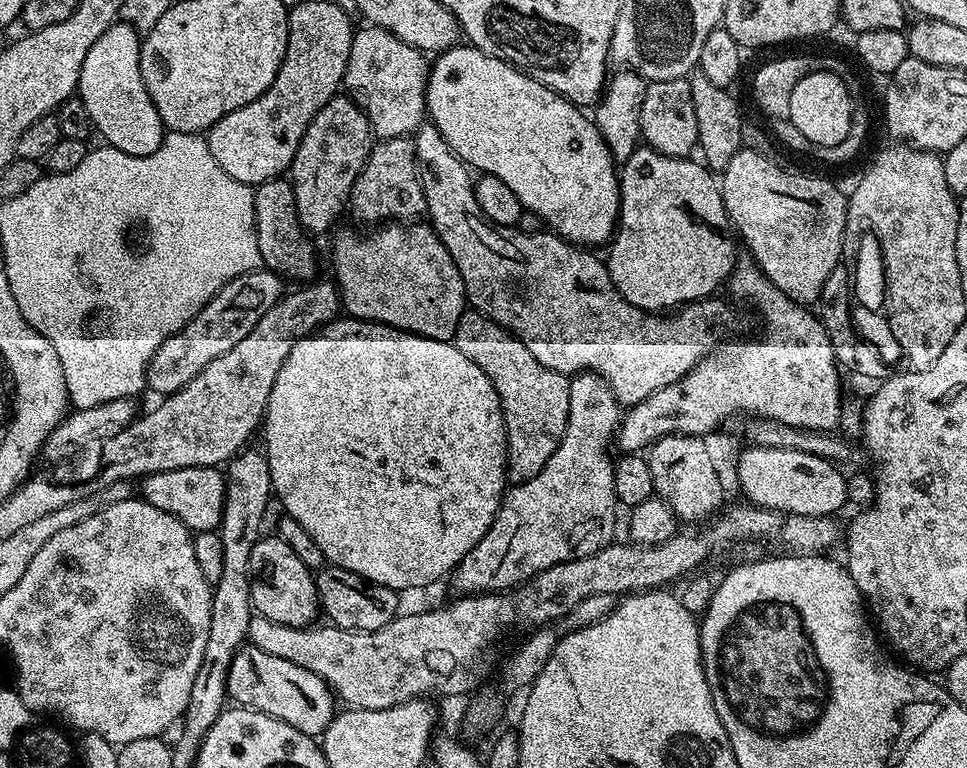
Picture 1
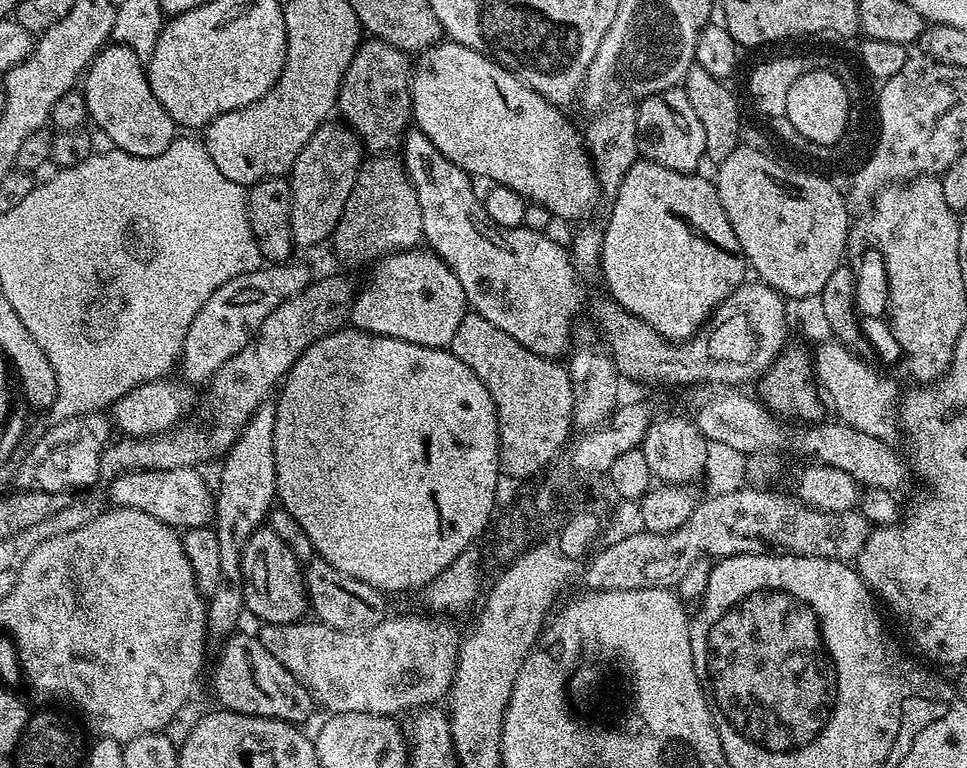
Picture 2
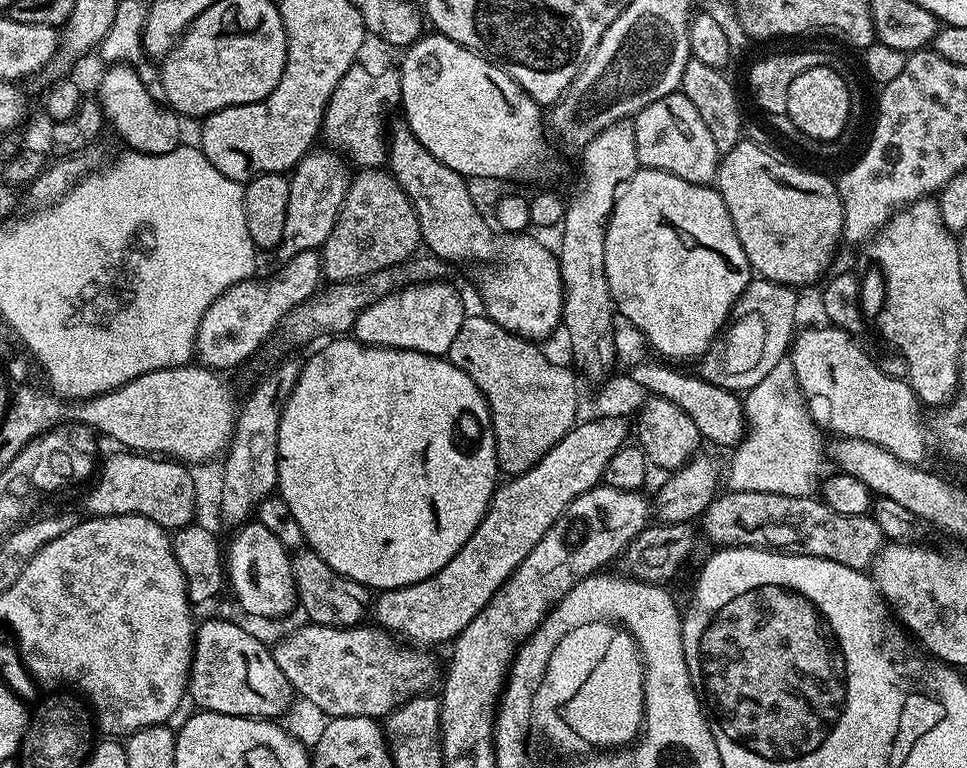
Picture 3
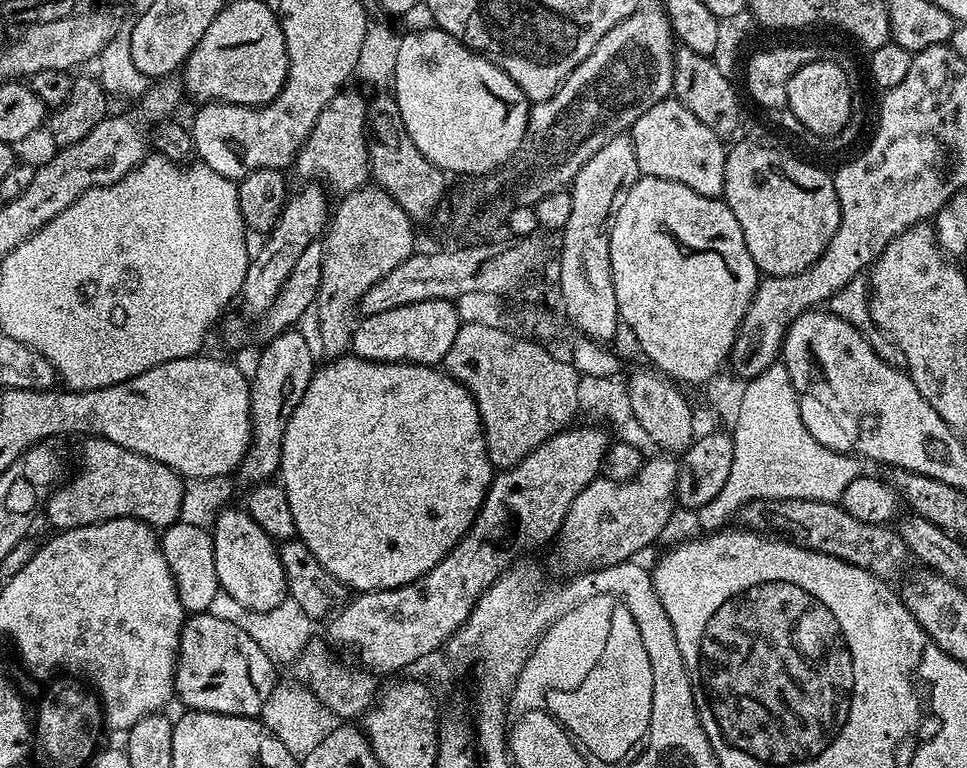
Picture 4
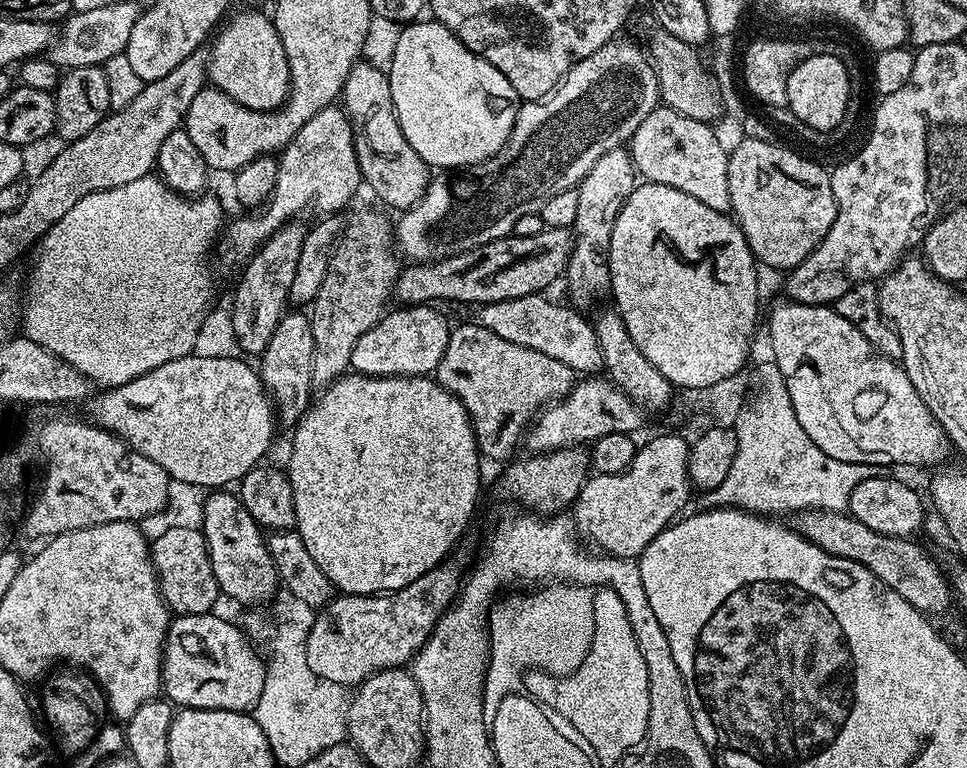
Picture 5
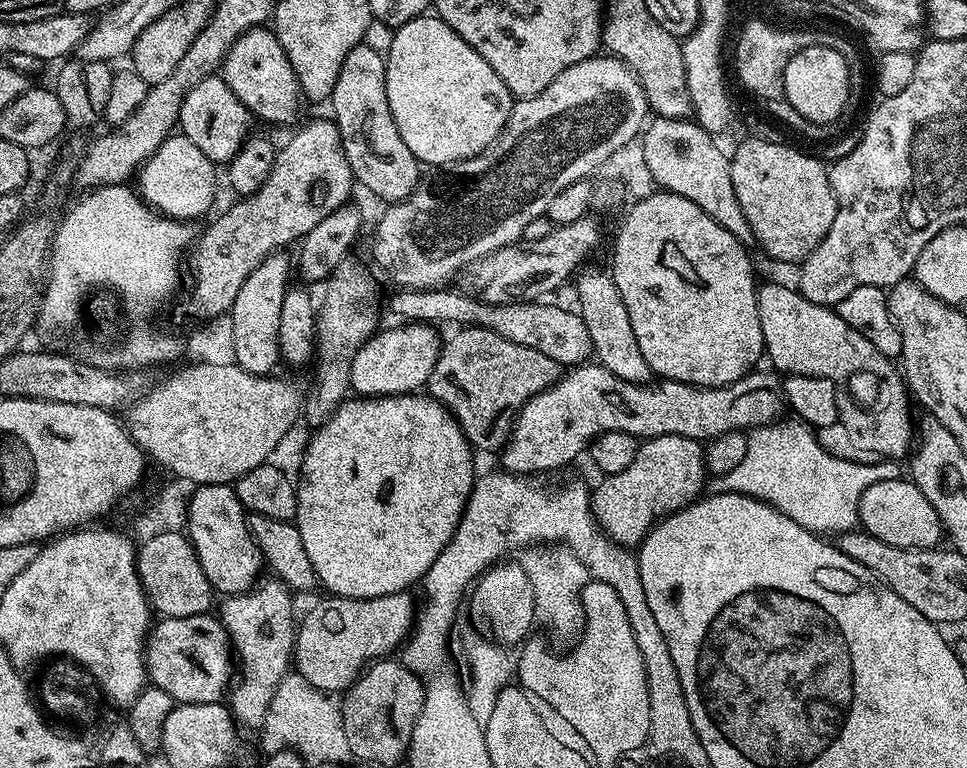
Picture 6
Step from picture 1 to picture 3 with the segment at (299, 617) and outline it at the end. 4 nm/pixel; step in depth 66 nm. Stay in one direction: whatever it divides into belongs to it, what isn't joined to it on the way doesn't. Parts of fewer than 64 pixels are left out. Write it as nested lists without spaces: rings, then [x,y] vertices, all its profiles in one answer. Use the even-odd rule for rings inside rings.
[[[249,522],[239,525],[235,529],[232,541],[226,544],[226,584],[236,595],[236,600],[240,603],[239,611],[250,615],[260,615],[268,617],[287,617],[287,612],[297,607],[296,588],[294,580],[294,570],[292,569],[292,556],[289,550],[274,536],[266,530],[266,526],[259,522]]]

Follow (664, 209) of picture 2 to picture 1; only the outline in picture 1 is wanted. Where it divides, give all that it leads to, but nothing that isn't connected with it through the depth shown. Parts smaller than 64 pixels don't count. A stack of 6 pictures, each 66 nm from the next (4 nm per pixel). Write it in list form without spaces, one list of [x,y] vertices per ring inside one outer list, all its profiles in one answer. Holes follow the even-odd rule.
[[[637,146],[634,154],[622,161],[618,175],[620,219],[607,249],[606,263],[622,298],[647,312],[664,314],[711,297],[715,293],[712,291],[727,281],[738,263],[719,179],[699,159],[667,156],[647,146]]]

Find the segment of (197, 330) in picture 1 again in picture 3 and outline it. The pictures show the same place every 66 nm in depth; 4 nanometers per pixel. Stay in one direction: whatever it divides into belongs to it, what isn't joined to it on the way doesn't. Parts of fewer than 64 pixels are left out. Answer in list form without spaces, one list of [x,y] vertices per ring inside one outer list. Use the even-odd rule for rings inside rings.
[[[319,251],[294,254],[294,258],[283,261],[279,266],[276,276],[269,280],[243,280],[210,302],[210,310],[206,310],[206,314],[202,314],[202,322],[198,322],[196,335],[195,359],[203,367],[225,370],[246,363],[296,307],[321,291],[322,256]]]

